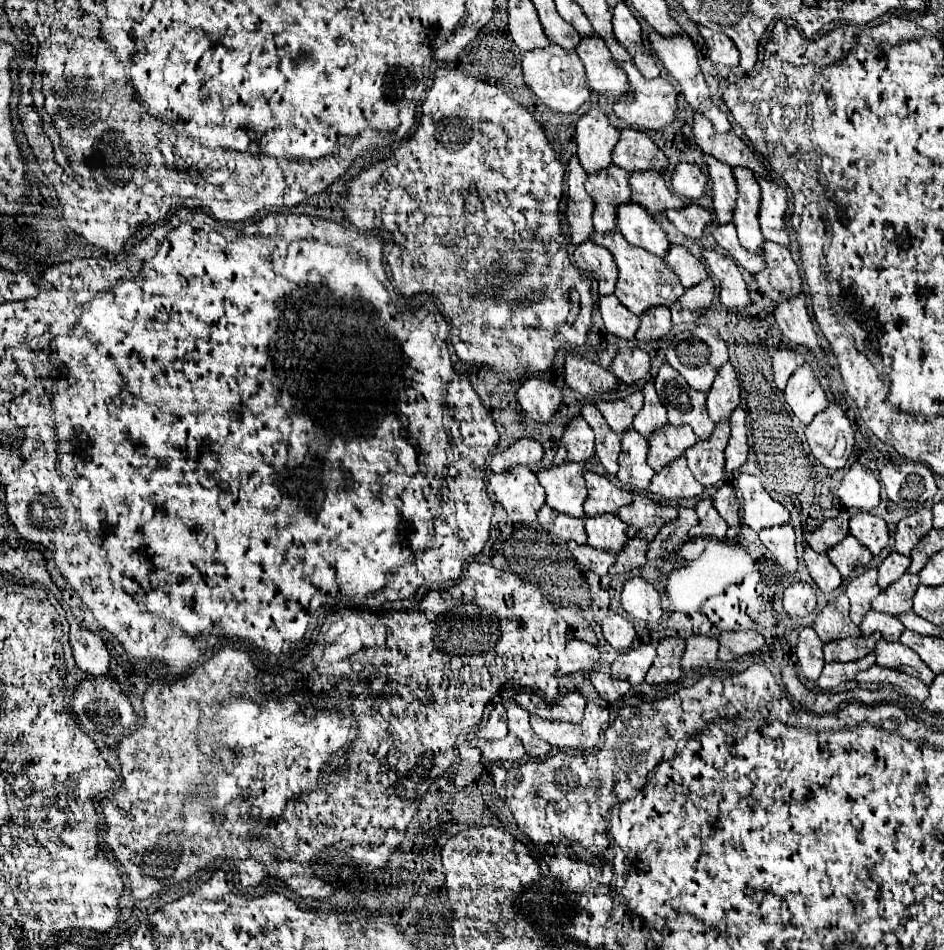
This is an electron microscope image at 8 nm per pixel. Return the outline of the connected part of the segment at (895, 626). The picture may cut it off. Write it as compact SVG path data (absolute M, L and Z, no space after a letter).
M869 611L865 617L865 629L869 633L879 631L881 637L885 641L899 641L899 635L903 633L905 627L901 627L901 623L893 617L893 615L885 615L885 613L877 613L877 611Z

